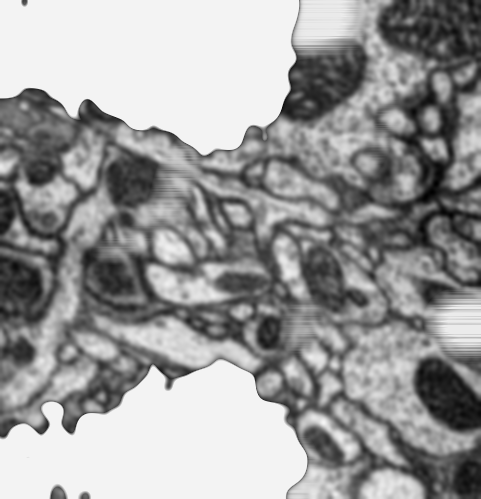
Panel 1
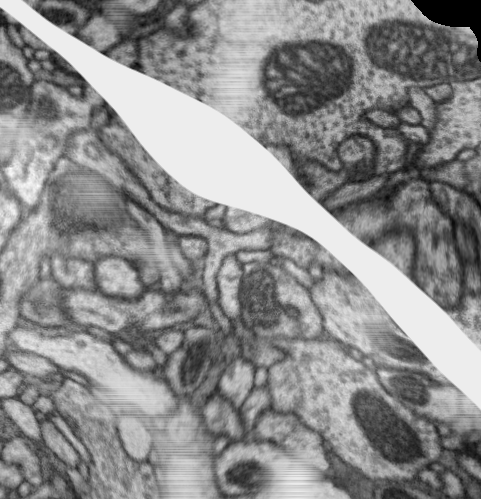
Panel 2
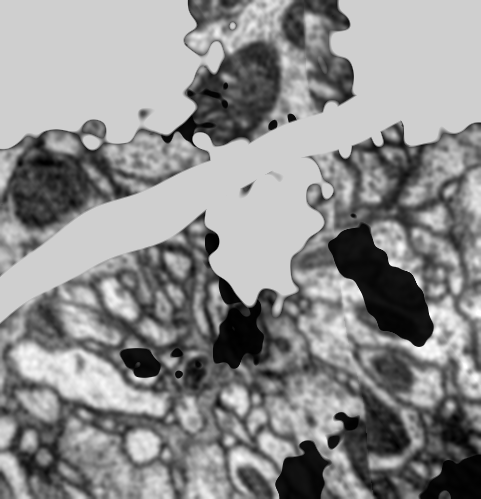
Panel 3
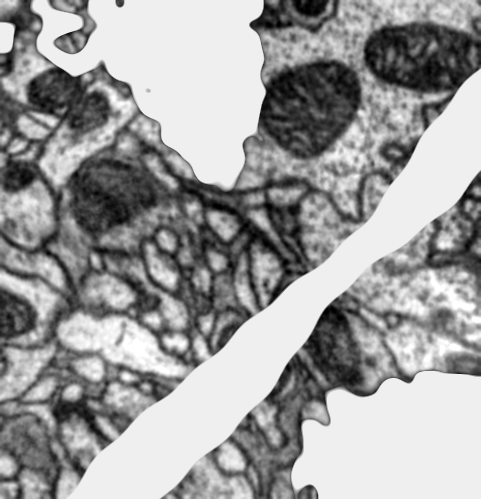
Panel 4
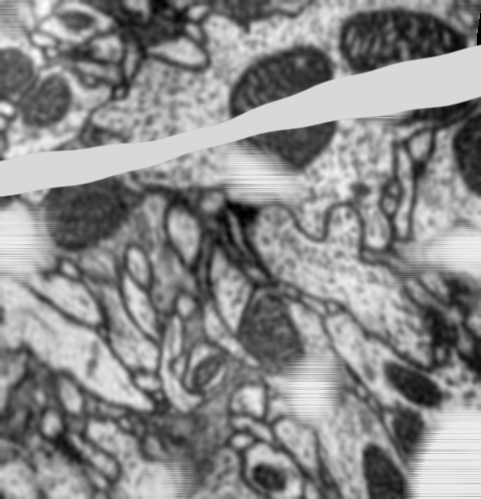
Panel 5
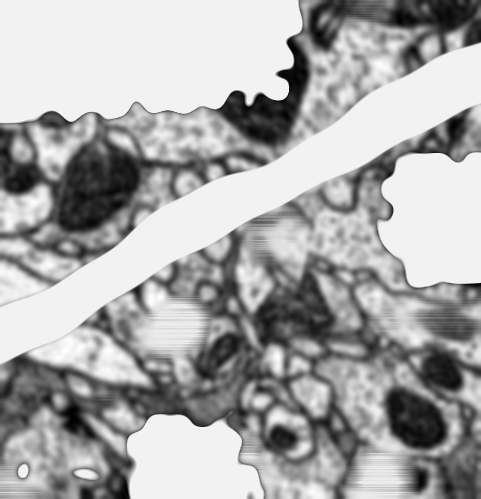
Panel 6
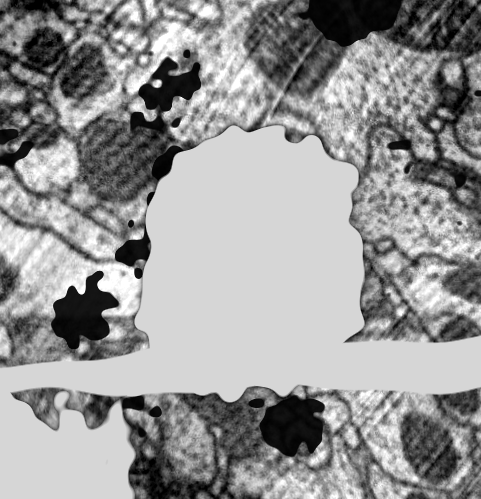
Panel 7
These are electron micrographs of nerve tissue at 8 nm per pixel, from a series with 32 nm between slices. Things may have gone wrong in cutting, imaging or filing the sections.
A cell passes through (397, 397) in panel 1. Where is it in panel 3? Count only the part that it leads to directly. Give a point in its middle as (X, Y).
(362, 462)

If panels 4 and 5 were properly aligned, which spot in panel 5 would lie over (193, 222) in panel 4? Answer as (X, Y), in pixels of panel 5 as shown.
(157, 238)

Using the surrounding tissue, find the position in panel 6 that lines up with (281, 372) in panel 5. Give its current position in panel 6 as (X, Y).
(303, 333)

